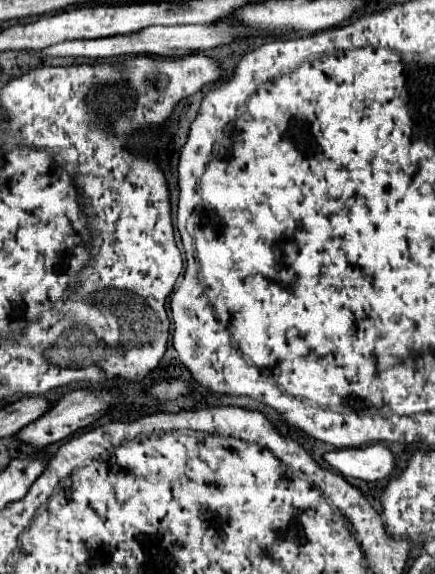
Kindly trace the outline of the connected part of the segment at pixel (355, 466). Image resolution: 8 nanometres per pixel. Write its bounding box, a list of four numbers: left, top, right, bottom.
[324,443,394,481]

